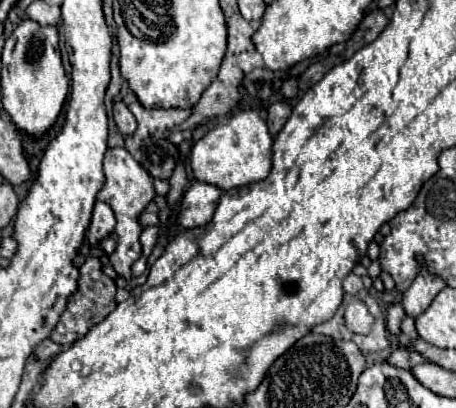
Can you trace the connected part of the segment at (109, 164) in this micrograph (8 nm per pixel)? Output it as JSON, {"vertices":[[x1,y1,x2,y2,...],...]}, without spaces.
{"vertices":[[112,148,106,152,104,156,104,186,98,192,98,200,106,202,112,206,114,216,116,216,116,234,118,234,118,244,116,250,110,254,110,264,112,268,122,276,122,278,130,278,130,266,138,260,140,256,140,232,142,232,142,224,140,224,140,214,146,210,146,206,150,204,150,200,156,196,154,186,152,186,152,176,148,176,148,172,130,156,130,152,126,148]]}

